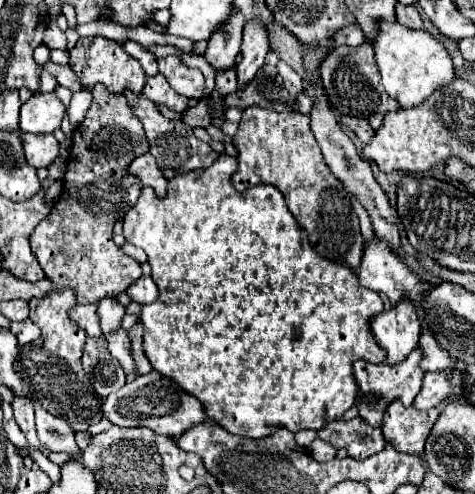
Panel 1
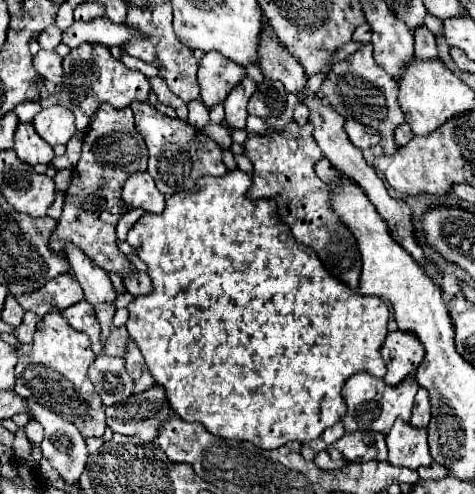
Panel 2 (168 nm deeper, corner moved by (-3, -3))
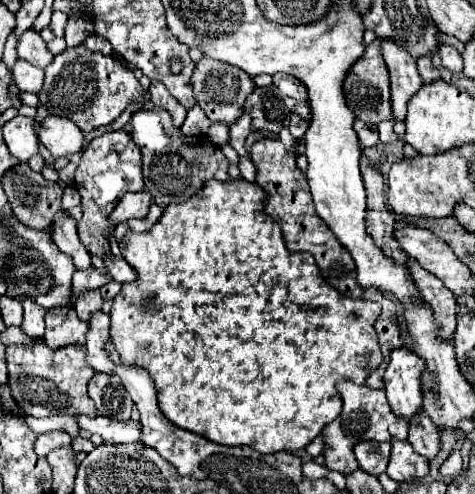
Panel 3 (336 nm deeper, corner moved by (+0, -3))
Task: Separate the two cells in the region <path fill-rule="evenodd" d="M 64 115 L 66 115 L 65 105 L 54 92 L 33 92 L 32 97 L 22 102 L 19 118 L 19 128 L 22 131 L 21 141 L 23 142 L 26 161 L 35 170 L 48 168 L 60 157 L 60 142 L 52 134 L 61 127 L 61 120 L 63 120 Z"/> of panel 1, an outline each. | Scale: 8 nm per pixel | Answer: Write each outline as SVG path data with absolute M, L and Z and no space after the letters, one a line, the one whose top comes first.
M33 92L33 96L22 102L19 128L24 133L53 134L61 127L66 115L65 105L54 92Z
M21 134L26 161L35 170L48 168L60 157L60 142L52 134Z

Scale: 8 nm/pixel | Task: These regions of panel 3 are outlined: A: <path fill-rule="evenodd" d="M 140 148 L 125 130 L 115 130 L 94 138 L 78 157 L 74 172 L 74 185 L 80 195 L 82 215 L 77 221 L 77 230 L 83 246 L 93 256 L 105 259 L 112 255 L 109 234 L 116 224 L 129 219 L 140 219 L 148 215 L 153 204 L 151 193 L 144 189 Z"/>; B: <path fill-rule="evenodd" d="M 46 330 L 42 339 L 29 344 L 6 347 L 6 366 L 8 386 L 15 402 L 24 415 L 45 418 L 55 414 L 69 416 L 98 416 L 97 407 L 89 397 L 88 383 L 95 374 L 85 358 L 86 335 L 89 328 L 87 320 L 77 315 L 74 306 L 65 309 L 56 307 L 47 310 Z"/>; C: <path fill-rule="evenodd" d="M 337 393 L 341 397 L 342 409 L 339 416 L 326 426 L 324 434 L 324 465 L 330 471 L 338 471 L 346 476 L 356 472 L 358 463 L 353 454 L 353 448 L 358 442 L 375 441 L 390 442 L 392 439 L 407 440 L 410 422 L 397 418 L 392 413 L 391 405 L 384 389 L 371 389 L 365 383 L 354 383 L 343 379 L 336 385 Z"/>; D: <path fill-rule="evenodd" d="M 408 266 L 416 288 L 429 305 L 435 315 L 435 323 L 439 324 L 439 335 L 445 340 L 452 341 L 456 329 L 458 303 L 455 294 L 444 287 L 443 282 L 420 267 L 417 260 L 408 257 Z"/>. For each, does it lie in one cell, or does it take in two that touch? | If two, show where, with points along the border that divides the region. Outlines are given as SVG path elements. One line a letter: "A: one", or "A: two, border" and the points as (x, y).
A: two, border (144, 189), (127, 191), (116, 202), (109, 216), (114, 225)
B: two, border (42, 338), (48, 346), (53, 348), (65, 346), (69, 343), (83, 345)
C: one
D: one

